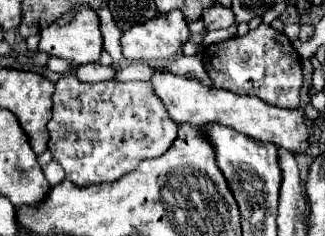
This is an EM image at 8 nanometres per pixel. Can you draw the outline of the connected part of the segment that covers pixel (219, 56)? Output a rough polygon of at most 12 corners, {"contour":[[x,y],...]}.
{"contour":[[266,23],[208,45],[214,87],[298,107],[300,55]]}

